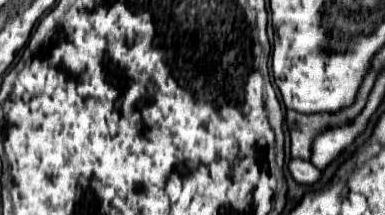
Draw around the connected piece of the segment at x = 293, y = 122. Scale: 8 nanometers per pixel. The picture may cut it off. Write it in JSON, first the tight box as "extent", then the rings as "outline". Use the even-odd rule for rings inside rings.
{"extent":[286,102,366,158],"outline":[[[358,102],[352,104],[350,108],[346,108],[346,112],[342,114],[300,114],[296,110],[286,110],[286,126],[290,132],[290,154],[292,158],[310,158],[310,146],[314,136],[326,128],[326,126],[334,126],[336,122],[346,122],[350,118],[356,116],[358,110],[364,108],[366,102]]]}

